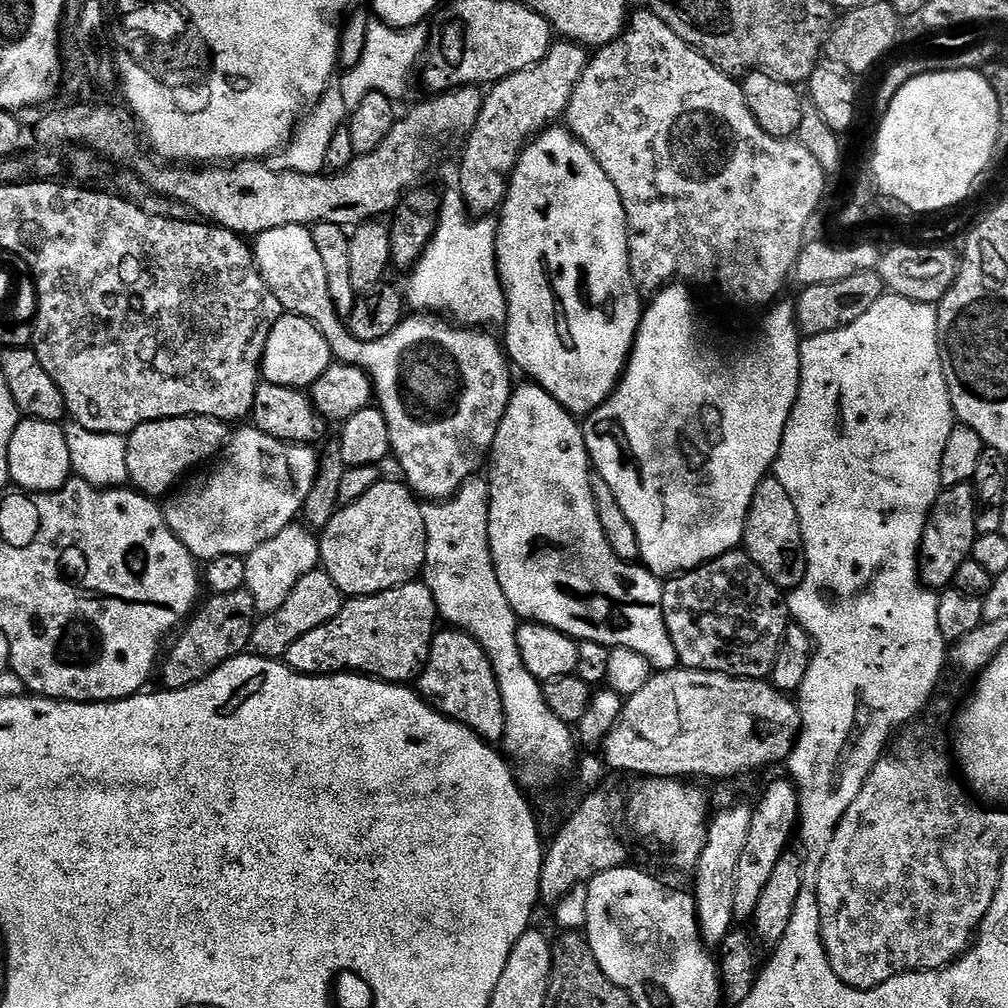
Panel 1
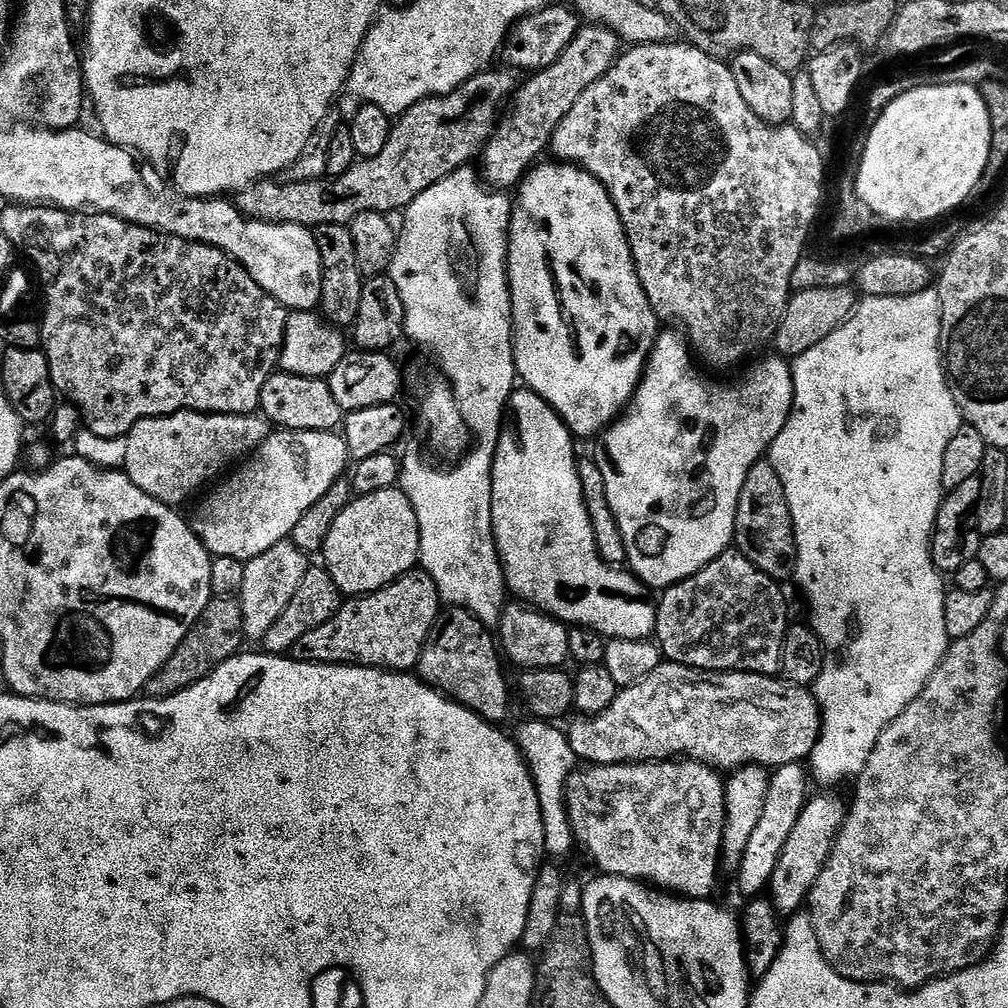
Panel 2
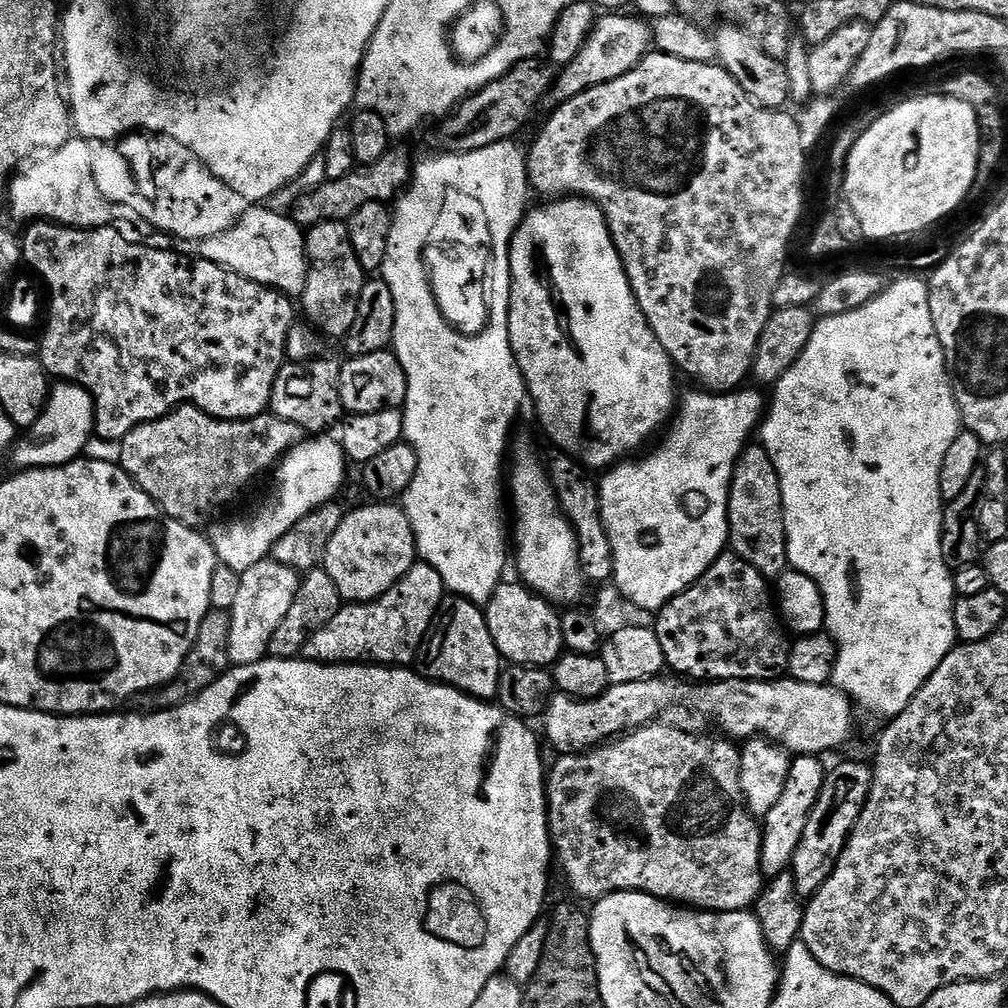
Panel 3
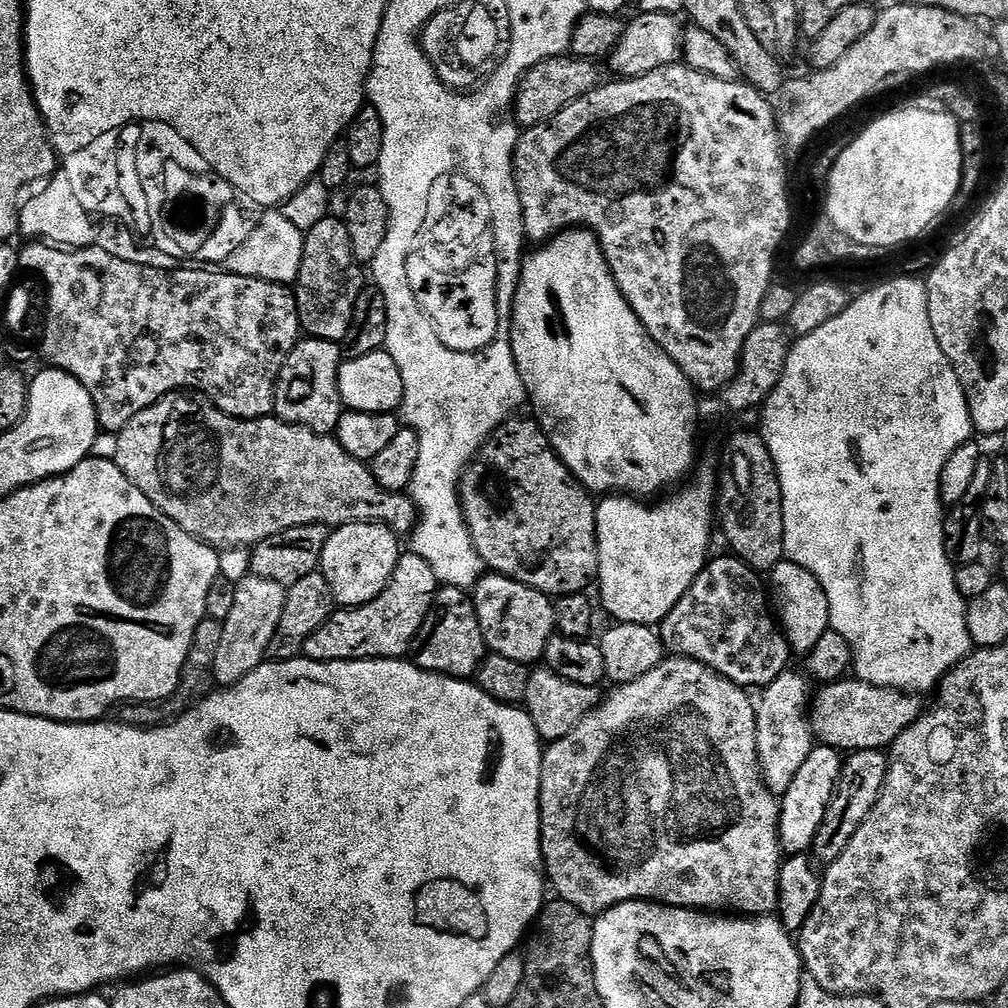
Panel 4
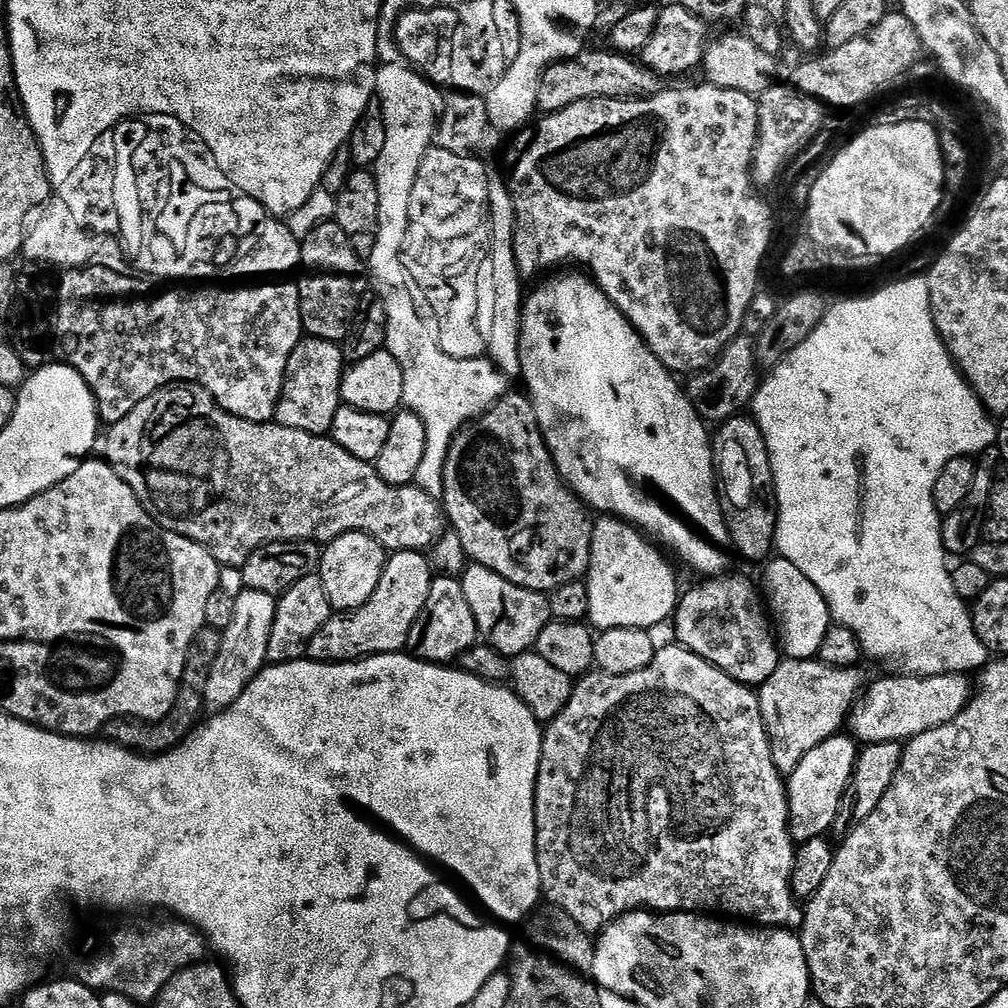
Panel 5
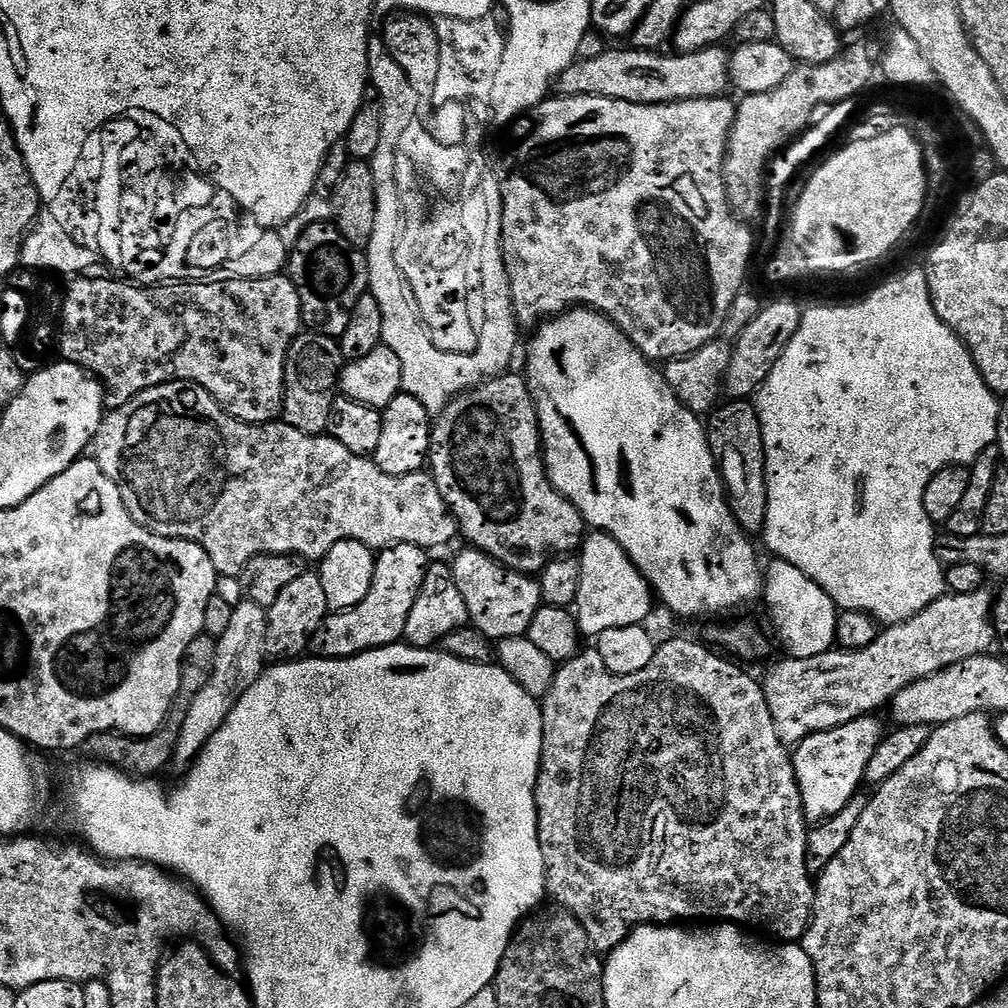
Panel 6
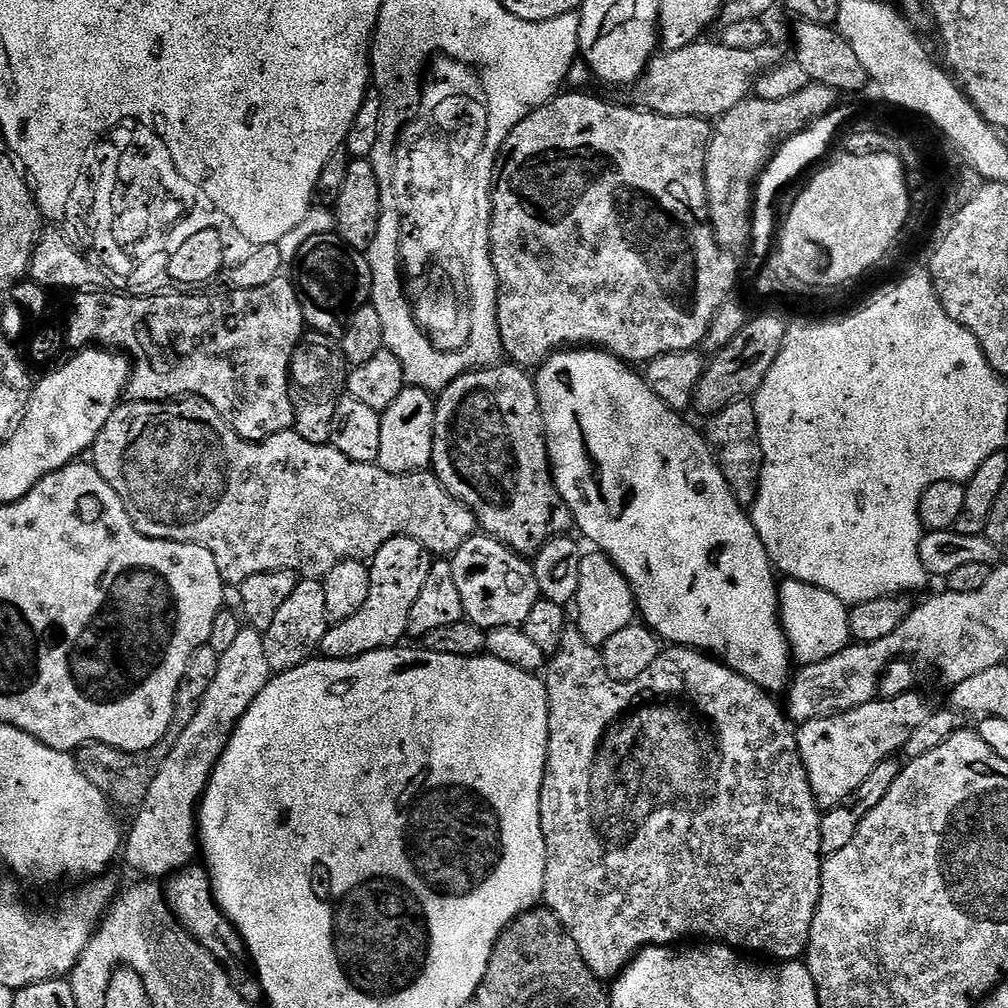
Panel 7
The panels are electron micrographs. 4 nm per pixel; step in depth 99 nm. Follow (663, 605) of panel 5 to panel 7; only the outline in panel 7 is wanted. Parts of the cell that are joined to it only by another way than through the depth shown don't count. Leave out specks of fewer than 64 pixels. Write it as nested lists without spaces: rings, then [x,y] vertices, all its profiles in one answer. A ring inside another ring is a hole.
[[[599,550],[580,557],[580,585],[574,601],[574,608],[580,611],[578,627],[582,635],[592,644],[602,646],[618,630],[633,623],[634,613],[637,611],[632,587],[616,565]]]

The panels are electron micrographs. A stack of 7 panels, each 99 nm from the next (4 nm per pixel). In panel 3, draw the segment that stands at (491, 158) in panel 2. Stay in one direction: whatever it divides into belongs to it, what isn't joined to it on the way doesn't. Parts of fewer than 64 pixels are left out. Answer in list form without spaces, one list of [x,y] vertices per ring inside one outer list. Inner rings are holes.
[[[604,14],[597,19],[592,32],[586,38],[582,50],[574,58],[574,62],[563,65],[552,85],[550,100],[553,105],[565,104],[570,98],[578,98],[586,90],[599,84],[614,82],[614,78],[622,78],[622,74],[630,74],[638,62],[654,48],[654,32],[647,19],[639,15]]]

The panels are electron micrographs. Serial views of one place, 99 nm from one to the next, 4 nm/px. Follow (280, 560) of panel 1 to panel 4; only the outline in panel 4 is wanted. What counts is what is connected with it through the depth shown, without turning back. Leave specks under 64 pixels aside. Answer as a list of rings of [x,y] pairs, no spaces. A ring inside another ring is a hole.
[[[251,574],[236,584],[234,606],[230,610],[230,618],[222,622],[222,642],[218,642],[218,654],[212,667],[212,675],[217,685],[237,684],[267,657],[270,638],[274,638],[274,630],[278,630],[282,606],[286,606],[287,597],[285,585]]]

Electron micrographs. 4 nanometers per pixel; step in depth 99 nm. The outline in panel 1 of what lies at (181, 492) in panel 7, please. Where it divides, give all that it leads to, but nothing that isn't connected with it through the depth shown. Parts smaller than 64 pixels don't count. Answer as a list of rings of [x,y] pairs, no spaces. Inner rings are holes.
[[[179,416],[146,422],[129,432],[126,439],[126,470],[131,487],[149,498],[164,498],[189,473],[199,469],[203,460],[211,461],[221,455],[230,439],[230,428],[223,420],[205,416]]]

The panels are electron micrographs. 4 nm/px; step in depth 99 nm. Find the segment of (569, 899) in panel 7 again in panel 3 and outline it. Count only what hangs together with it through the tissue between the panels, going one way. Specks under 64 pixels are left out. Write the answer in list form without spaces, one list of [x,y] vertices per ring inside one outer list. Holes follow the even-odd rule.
[[[653,722],[646,724],[642,728],[634,728],[624,733],[623,736],[615,737],[597,747],[589,748],[586,752],[570,752],[559,757],[560,761],[556,765],[551,765],[550,771],[546,776],[546,791],[548,794],[548,834],[552,838],[552,850],[555,863],[560,864],[564,871],[564,876],[568,879],[568,884],[587,902],[595,902],[603,896],[610,895],[611,892],[645,892],[651,896],[657,896],[660,900],[675,902],[680,906],[691,906],[697,910],[706,912],[743,912],[751,909],[760,896],[766,880],[760,870],[760,859],[762,858],[762,824],[757,817],[753,816],[752,811],[746,806],[744,795],[742,794],[742,782],[740,781],[740,748],[731,739],[716,736],[695,736],[692,732],[683,732],[680,728],[675,728],[672,724],[660,724],[664,722]]]

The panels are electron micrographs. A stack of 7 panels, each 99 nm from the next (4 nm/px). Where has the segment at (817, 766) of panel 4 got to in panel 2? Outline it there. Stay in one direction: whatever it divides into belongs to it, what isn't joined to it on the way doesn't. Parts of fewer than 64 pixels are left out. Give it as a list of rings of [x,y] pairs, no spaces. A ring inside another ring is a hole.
[[[803,763],[787,764],[775,769],[768,777],[766,790],[766,806],[762,810],[762,818],[754,834],[750,834],[750,843],[742,854],[736,872],[736,884],[744,898],[756,898],[769,887],[771,875],[785,849],[786,842],[794,830],[794,822],[798,822],[800,811],[810,799],[810,772]]]

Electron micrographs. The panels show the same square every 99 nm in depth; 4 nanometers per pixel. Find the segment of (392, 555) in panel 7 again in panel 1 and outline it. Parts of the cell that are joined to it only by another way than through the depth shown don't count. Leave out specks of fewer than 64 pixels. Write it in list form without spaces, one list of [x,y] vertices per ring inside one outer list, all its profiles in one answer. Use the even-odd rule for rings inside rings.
[[[413,582],[373,596],[345,599],[337,616],[326,622],[326,626],[302,634],[302,638],[286,650],[282,660],[304,676],[350,672],[384,680],[387,684],[408,686],[419,681],[420,672],[428,661],[432,637],[437,631],[438,613],[428,585]]]

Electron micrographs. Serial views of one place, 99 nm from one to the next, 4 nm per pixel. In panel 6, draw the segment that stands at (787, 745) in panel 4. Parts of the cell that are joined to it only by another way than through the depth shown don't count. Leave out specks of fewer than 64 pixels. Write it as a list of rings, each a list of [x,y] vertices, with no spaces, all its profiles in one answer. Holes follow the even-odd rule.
[[[988,590],[970,594],[946,594],[918,613],[913,620],[885,627],[876,641],[866,646],[866,650],[833,650],[801,660],[784,658],[781,664],[776,664],[769,670],[768,677],[763,677],[764,697],[770,706],[770,718],[774,718],[778,738],[786,745],[795,746],[801,744],[812,732],[834,730],[838,726],[846,726],[846,722],[879,713],[883,704],[885,707],[916,680],[930,678],[975,656],[985,655],[991,649],[988,647],[995,644],[994,600],[992,604],[992,596]]]

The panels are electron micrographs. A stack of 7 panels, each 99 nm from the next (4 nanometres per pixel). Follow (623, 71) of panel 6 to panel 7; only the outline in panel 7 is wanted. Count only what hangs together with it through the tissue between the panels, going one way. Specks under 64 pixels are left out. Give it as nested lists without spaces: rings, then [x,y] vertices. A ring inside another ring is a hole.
[[[697,42],[682,46],[682,50],[664,50],[653,55],[634,84],[635,103],[658,116],[719,118],[749,99],[757,76],[770,71],[782,60],[772,42],[761,42],[755,46],[704,43]]]

